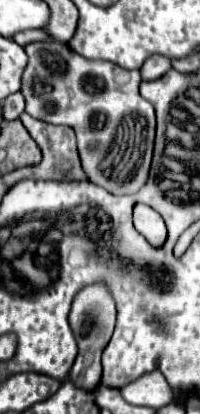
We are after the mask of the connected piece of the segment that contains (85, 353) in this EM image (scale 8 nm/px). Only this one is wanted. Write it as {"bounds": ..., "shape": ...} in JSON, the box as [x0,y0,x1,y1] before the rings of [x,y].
{"bounds":[68,285,116,391],"shape":[[[92,285],[92,287],[84,287],[74,303],[72,303],[72,311],[70,311],[70,327],[74,331],[74,337],[78,341],[78,357],[74,367],[70,369],[68,381],[72,381],[76,387],[82,387],[86,391],[92,391],[100,379],[102,379],[102,365],[100,365],[100,355],[104,351],[104,347],[108,345],[112,331],[114,331],[114,321],[116,321],[116,307],[114,301],[108,293],[108,289],[104,285]]]}

